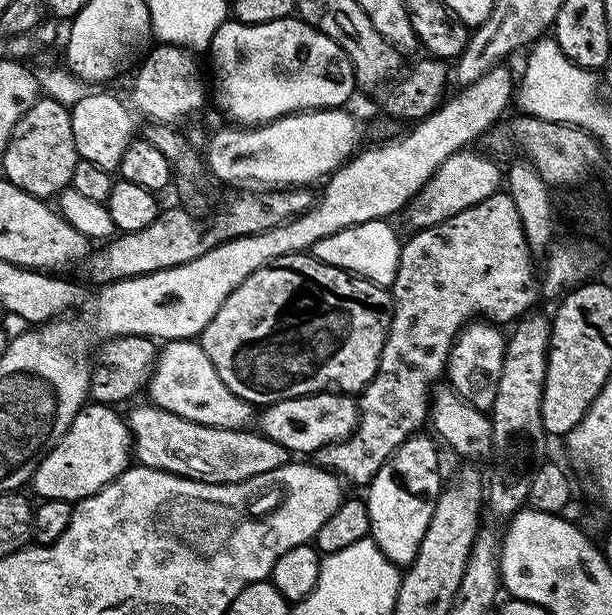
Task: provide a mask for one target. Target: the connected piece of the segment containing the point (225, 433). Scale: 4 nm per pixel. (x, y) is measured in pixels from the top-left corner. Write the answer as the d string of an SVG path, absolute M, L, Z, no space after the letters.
M136 406L126 414L126 423L132 434L134 458L139 465L154 468L161 475L193 478L196 484L209 482L212 488L250 480L252 476L282 468L290 462L289 450L255 429L227 430L194 424L166 412L161 406Z

